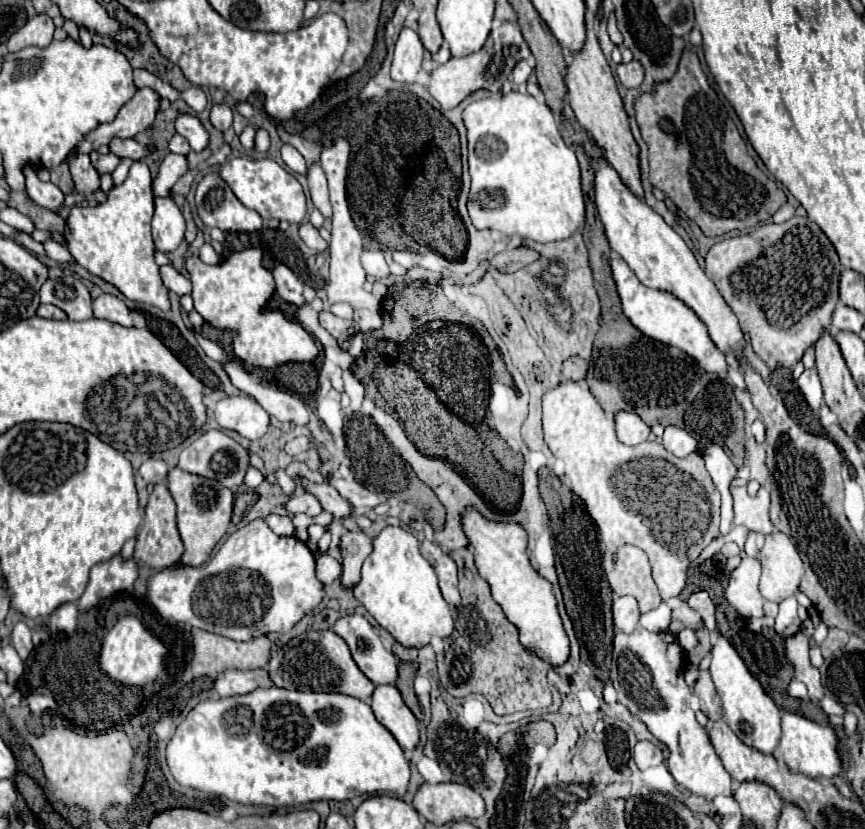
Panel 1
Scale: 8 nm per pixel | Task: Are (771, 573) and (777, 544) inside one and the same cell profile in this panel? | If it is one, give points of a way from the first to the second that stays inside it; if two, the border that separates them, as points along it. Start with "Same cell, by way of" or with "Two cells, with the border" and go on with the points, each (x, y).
Same cell, by way of (774, 559)

